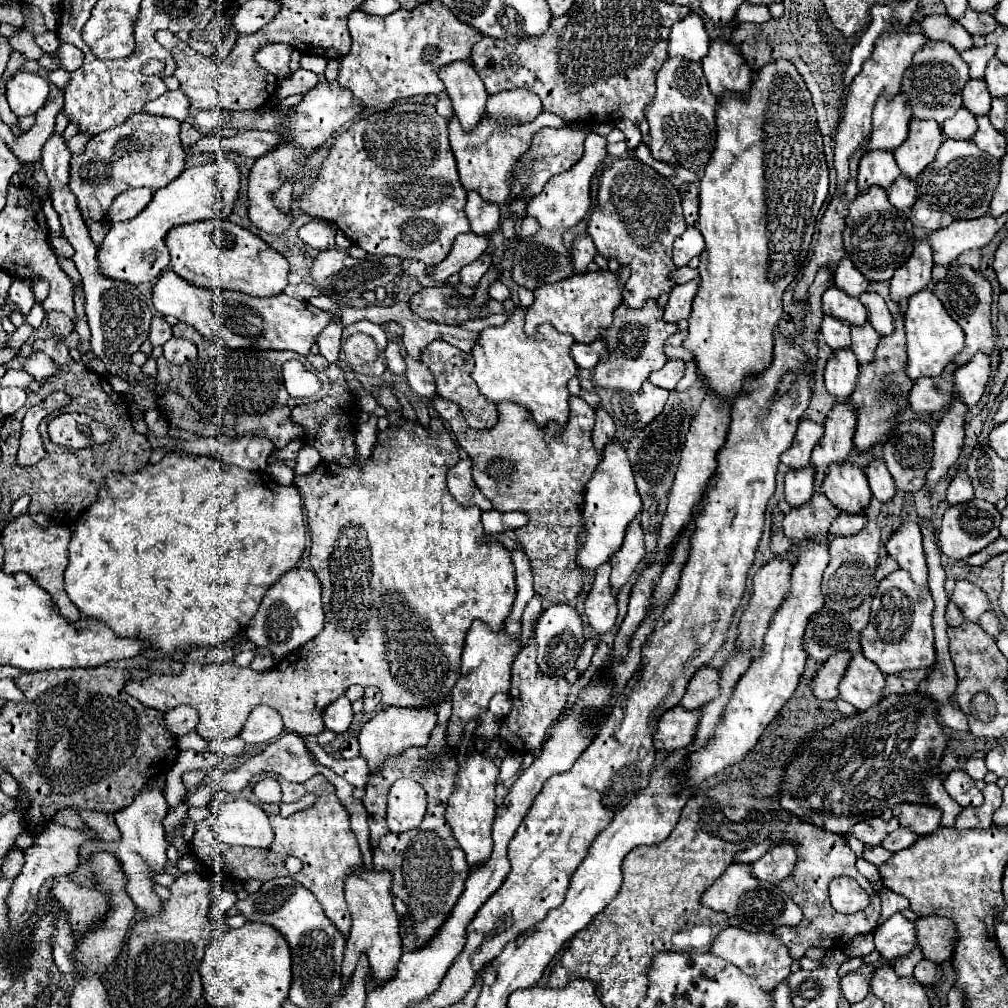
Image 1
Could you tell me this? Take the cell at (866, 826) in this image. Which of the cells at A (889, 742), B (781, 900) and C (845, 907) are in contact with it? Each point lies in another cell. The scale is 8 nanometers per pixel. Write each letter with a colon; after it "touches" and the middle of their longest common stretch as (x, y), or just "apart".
A: touches (861, 821)
B: apart
C: apart

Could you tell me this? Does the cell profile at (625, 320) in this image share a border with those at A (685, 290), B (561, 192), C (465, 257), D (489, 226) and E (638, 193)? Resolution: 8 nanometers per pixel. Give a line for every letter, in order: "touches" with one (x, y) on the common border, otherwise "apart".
A: touches (665, 320)
B: apart
C: apart
D: apart
E: touches (642, 305)

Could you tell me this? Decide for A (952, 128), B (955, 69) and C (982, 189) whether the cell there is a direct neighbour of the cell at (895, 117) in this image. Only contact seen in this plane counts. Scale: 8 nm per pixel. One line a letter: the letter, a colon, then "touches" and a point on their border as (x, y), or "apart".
A: apart
B: touches (908, 102)
C: apart

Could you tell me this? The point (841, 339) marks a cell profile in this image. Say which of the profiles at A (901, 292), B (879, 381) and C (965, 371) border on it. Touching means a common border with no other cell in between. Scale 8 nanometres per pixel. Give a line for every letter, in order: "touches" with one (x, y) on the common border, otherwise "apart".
A: apart
B: apart
C: apart

